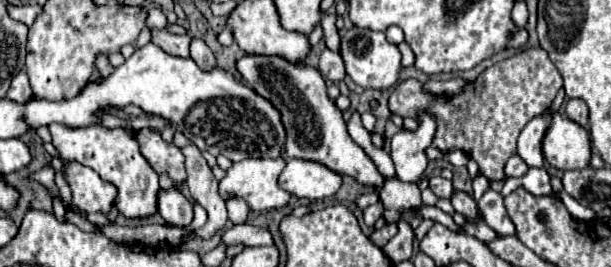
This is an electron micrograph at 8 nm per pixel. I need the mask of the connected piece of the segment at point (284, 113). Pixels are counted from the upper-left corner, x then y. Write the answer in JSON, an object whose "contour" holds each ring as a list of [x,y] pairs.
{"contour":[[[245,55],[237,61],[237,71],[241,73],[247,87],[259,93],[263,99],[271,101],[279,109],[287,139],[283,147],[285,157],[309,159],[327,165],[329,169],[351,175],[357,183],[373,189],[383,189],[385,177],[375,167],[373,159],[359,147],[347,133],[347,123],[335,101],[327,95],[327,85],[321,73],[315,67],[305,63],[291,63],[283,57],[263,57],[263,55]]]}

